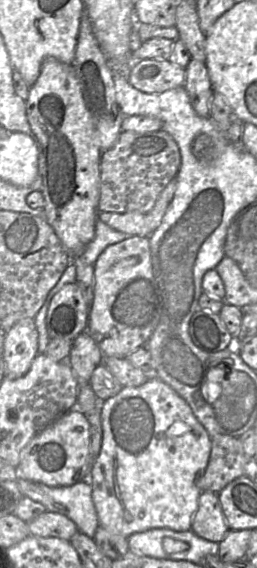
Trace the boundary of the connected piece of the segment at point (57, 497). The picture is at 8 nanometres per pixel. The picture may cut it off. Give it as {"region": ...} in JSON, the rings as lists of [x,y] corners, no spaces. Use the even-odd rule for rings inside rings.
{"region":[[[91,471],[83,481],[70,486],[50,487],[40,482],[18,478],[17,484],[24,497],[28,497],[43,504],[47,511],[60,513],[71,519],[77,526],[78,531],[93,538],[99,527],[99,519],[92,500]]]}

